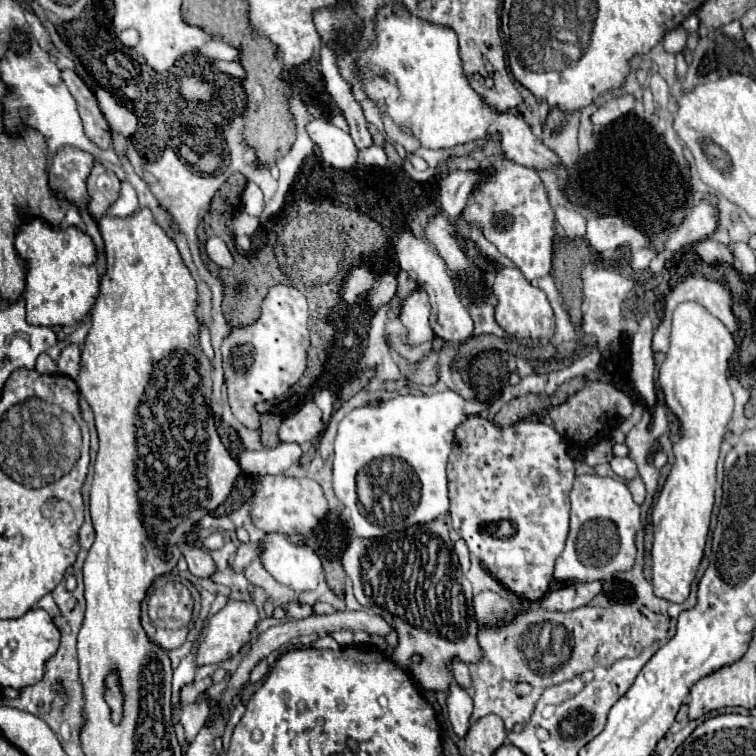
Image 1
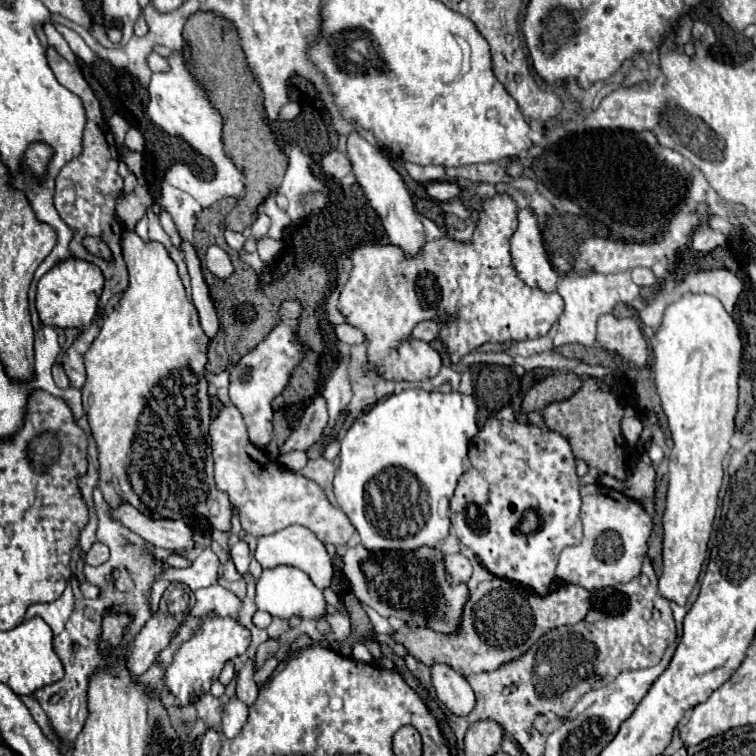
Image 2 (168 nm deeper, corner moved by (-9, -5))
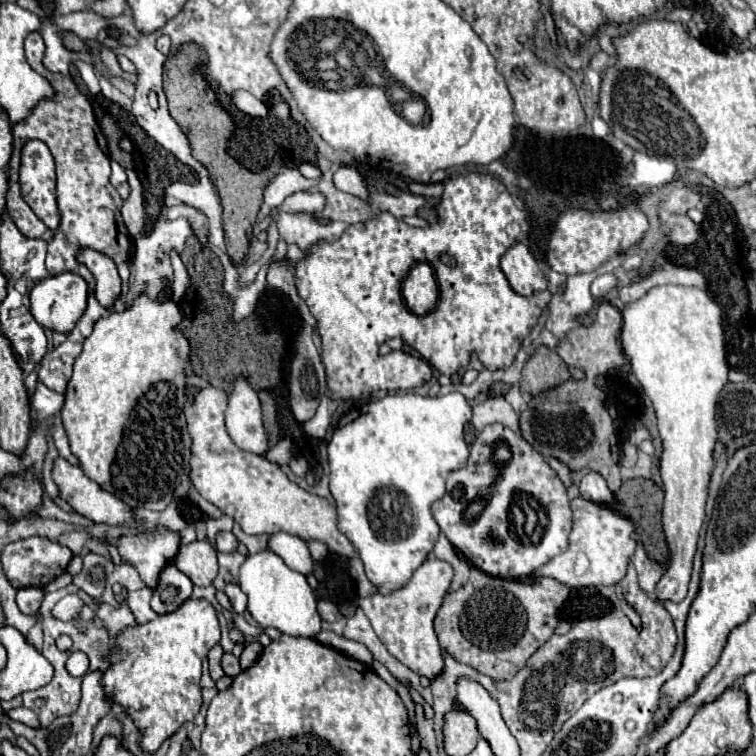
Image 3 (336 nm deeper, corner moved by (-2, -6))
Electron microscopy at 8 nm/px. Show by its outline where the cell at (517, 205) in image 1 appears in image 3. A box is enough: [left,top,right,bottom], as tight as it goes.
[501,242,547,296]

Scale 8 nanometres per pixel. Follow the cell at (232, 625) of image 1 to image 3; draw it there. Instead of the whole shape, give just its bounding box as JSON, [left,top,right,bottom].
[103,600,219,752]

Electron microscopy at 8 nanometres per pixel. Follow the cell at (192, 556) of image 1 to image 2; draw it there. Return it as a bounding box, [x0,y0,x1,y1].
[108,503,194,553]

